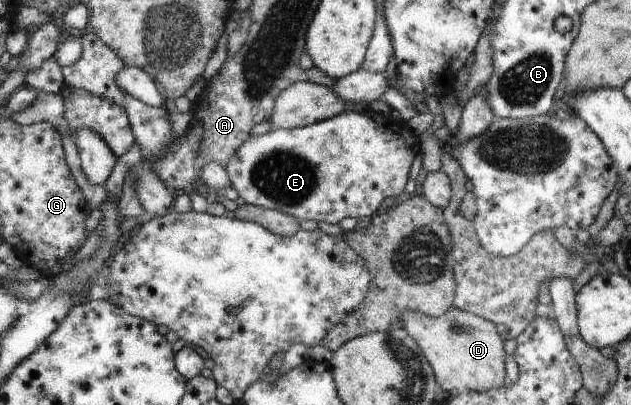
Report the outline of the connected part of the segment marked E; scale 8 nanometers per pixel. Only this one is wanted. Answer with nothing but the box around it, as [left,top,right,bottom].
[224,111,419,224]

